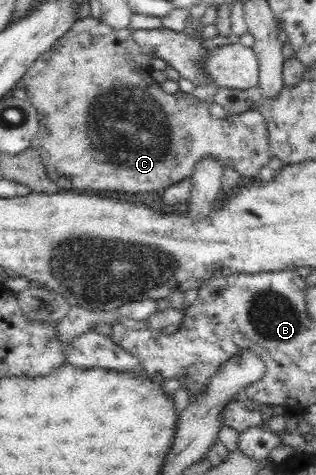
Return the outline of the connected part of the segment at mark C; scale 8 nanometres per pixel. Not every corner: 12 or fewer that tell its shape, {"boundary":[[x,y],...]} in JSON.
{"boundary":[[80,18],[23,81],[62,191],[163,191],[271,158],[256,107],[168,94]]}

